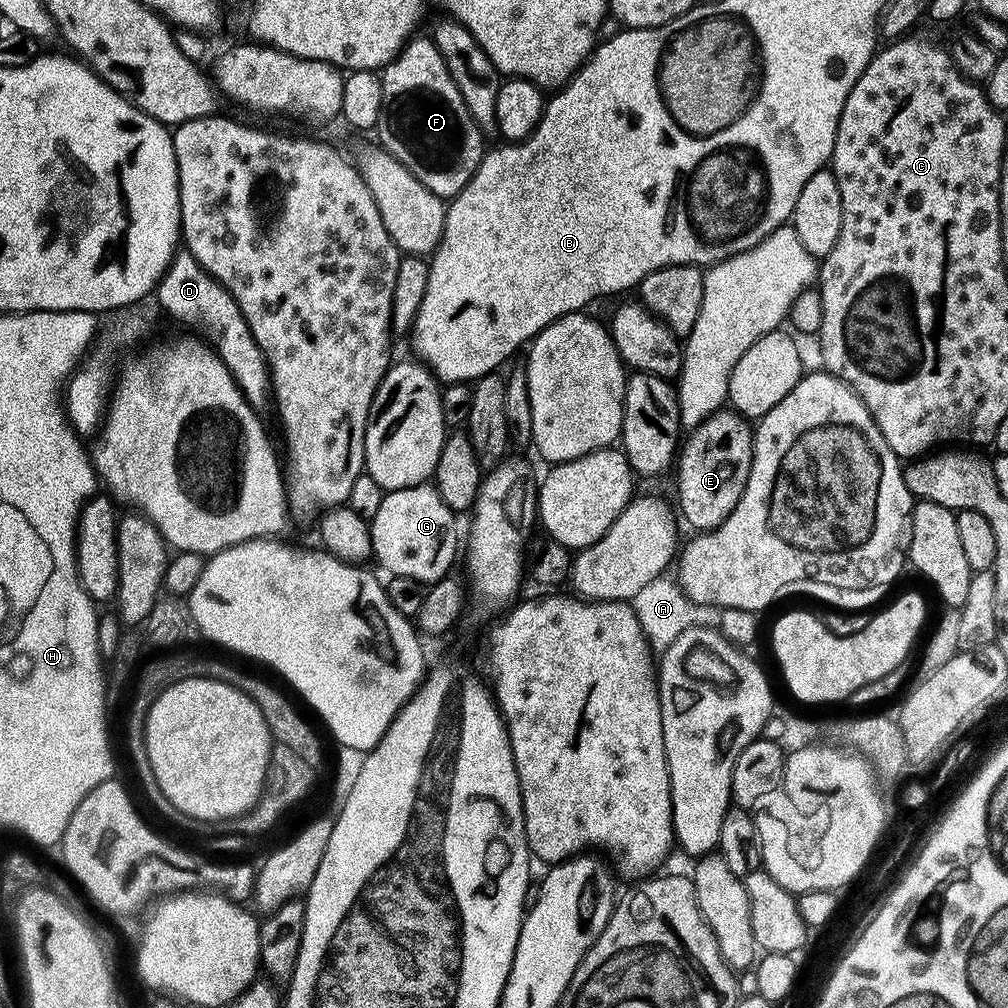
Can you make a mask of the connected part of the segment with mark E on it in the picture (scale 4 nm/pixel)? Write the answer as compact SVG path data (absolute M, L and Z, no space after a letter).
M721 410L707 416L687 433L674 473L676 496L680 499L678 512L683 523L685 520L690 527L696 528L692 530L717 528L732 513L734 506L738 506L752 465L753 435L753 425L735 410Z

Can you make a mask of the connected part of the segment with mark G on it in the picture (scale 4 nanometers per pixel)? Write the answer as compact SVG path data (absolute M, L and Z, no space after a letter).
M427 483L419 484L413 488L403 488L397 492L385 492L382 498L382 506L378 506L378 514L374 514L374 518L370 521L370 527L372 530L372 554L375 563L380 563L382 567L388 571L388 574L392 576L401 576L402 578L410 578L411 580L418 581L421 586L431 586L436 584L445 576L449 575L452 570L452 563L457 563L458 560L458 548L456 552L456 519L458 519L457 513L452 511L450 506L446 504L439 496L439 490L435 486L429 486Z

